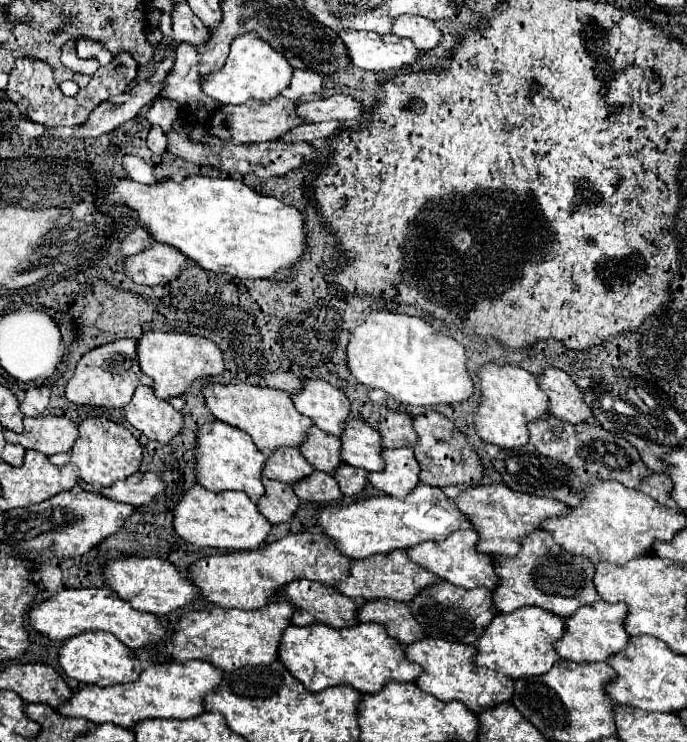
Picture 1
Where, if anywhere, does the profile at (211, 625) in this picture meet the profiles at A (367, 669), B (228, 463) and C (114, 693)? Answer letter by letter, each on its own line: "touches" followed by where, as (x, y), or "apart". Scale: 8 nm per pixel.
A: touches (281, 640)
B: apart
C: touches (197, 659)

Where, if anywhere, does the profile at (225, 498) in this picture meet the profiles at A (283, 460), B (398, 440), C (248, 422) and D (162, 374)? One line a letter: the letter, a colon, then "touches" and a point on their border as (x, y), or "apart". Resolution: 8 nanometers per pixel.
A: apart
B: apart
C: apart
D: apart

